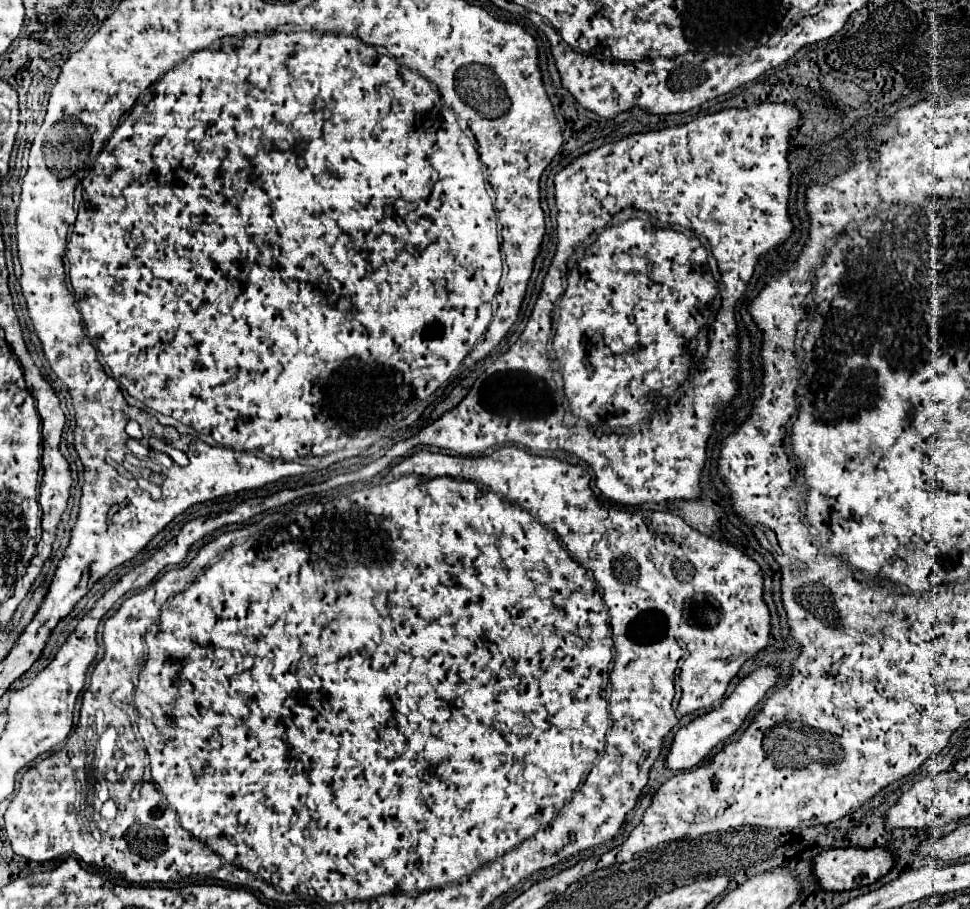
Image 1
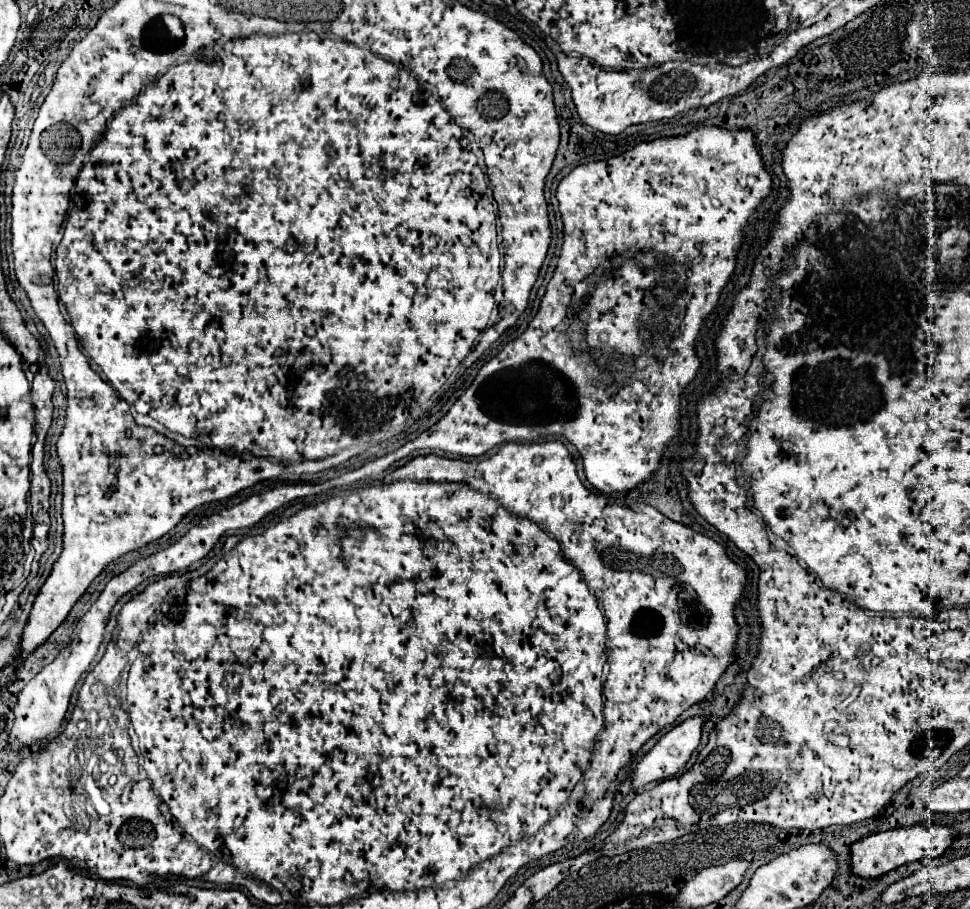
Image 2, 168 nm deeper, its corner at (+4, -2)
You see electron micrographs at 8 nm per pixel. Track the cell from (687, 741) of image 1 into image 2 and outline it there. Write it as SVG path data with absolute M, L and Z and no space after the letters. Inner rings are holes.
M692 716L684 722L680 722L678 726L674 726L670 732L666 732L658 742L656 746L640 760L636 772L634 772L634 778L632 778L632 788L642 788L650 782L660 782L660 780L666 780L666 778L672 778L676 776L678 772L684 770L686 762L692 758L694 750L700 746L700 736L702 736L702 728L704 724L710 720L710 716Z

